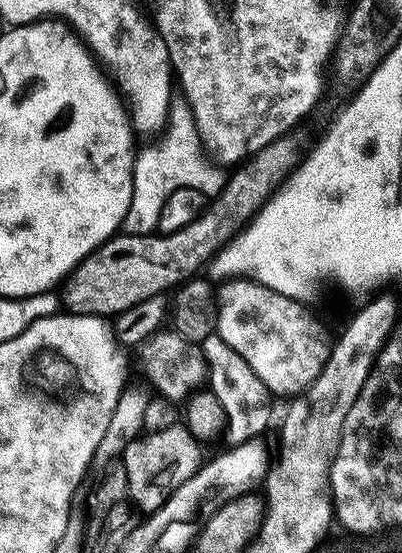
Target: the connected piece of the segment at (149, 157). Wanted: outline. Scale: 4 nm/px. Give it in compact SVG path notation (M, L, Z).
M170 98L167 130L161 137L158 143L153 143L142 151L140 148L133 160L133 196L123 224L126 235L154 234L157 231L159 213L163 213L163 205L167 197L175 193L175 189L190 187L199 189L207 197L216 197L226 185L226 172L221 172L224 170L216 162L211 161L202 144L201 134L197 132L197 122L193 119L193 110L189 107L188 99Z

